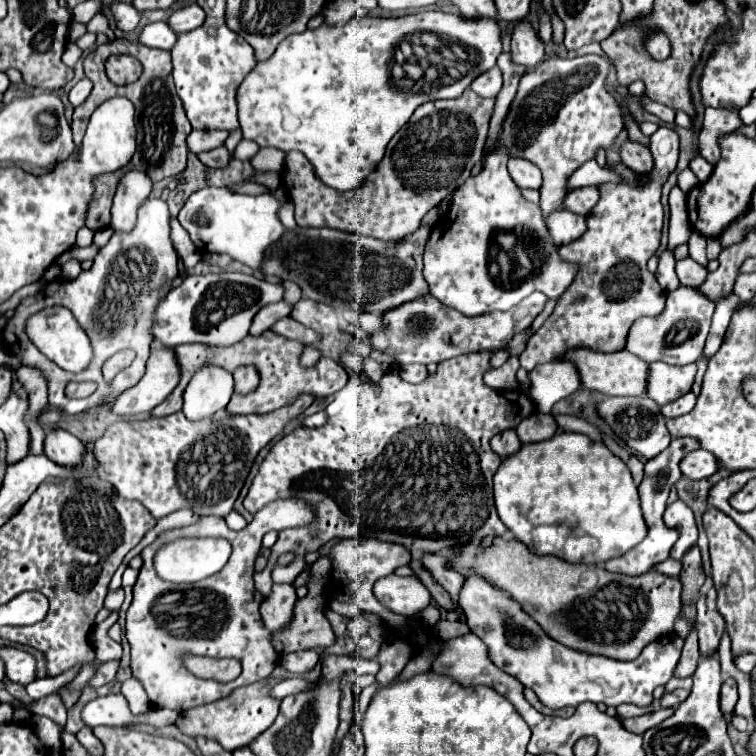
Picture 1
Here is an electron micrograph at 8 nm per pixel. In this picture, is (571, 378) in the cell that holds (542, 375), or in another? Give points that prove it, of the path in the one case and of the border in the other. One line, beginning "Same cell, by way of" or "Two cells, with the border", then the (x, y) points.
Same cell, by way of (555, 378)

